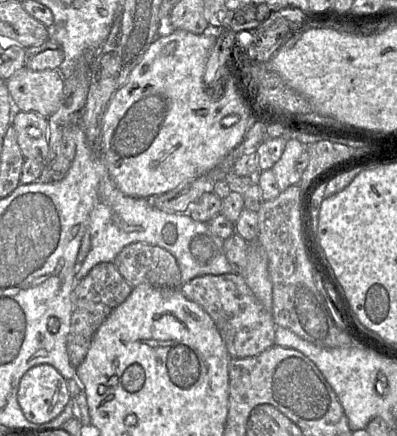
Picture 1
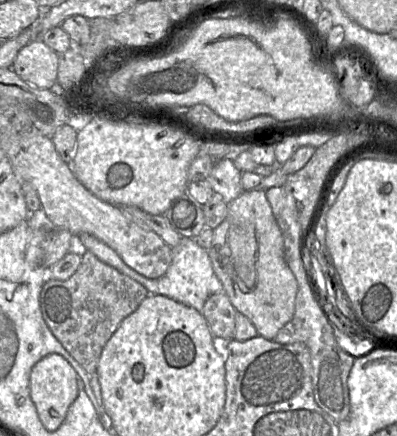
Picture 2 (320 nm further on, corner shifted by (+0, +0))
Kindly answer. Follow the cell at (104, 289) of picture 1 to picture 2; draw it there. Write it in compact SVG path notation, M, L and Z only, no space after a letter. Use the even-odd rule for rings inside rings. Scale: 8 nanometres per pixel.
M87 250L77 271L69 279L50 278L45 282L40 293L40 307L52 334L88 374L93 374L107 341L124 318L148 296L143 285Z

